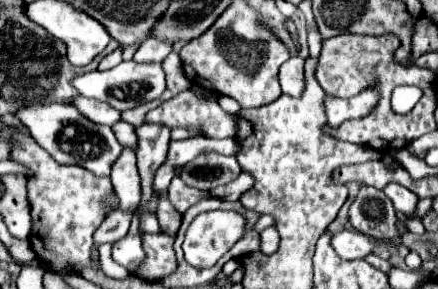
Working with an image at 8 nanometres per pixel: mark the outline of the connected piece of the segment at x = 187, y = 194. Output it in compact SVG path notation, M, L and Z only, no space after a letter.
M175 176L171 180L171 186L169 186L169 200L173 202L175 210L183 216L193 204L197 204L199 200L203 198L209 198L209 192L203 192L203 190L197 190L197 188L191 188L187 186L179 176Z

